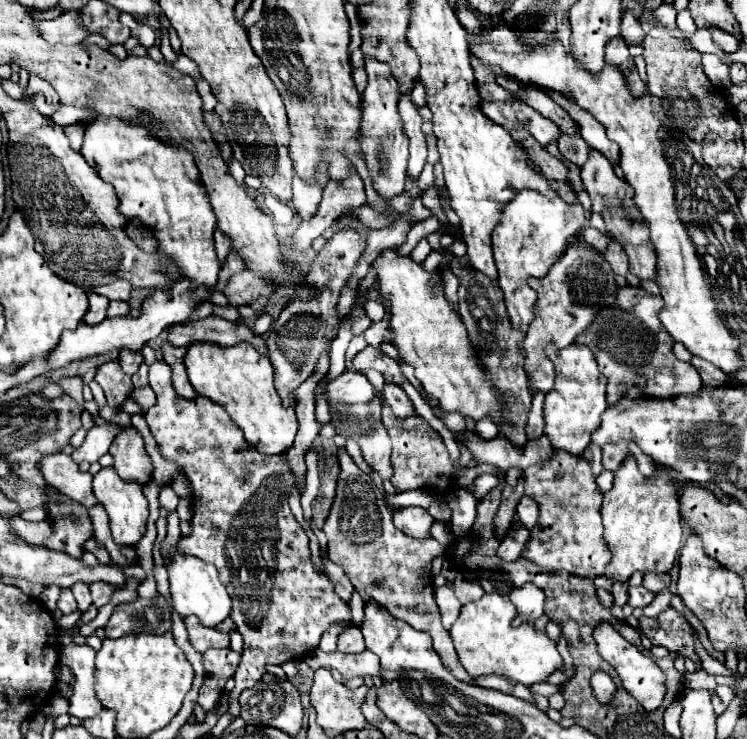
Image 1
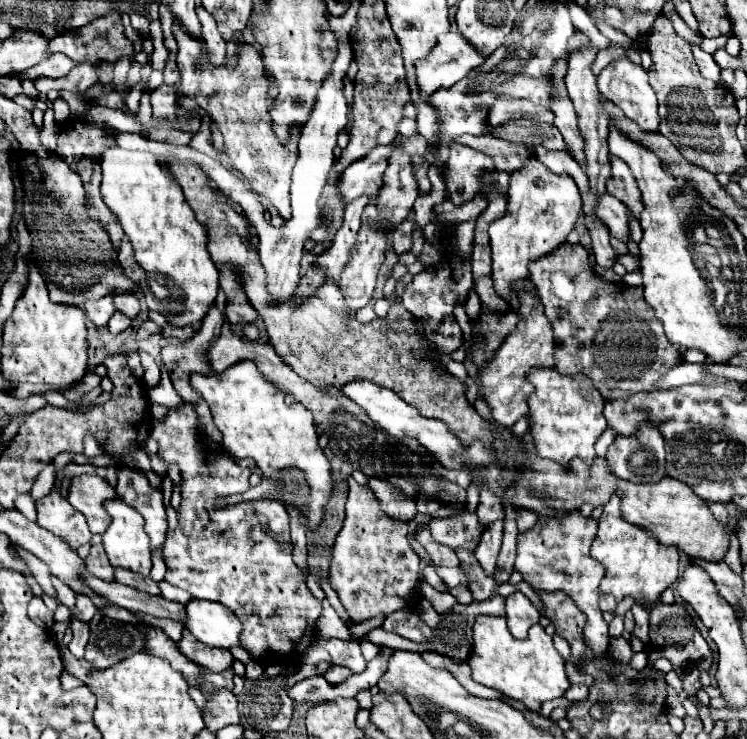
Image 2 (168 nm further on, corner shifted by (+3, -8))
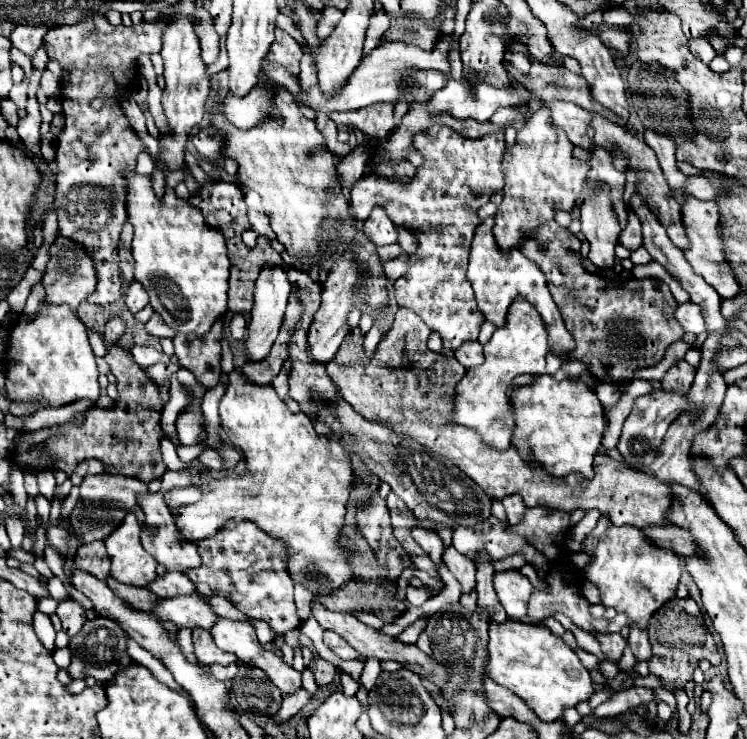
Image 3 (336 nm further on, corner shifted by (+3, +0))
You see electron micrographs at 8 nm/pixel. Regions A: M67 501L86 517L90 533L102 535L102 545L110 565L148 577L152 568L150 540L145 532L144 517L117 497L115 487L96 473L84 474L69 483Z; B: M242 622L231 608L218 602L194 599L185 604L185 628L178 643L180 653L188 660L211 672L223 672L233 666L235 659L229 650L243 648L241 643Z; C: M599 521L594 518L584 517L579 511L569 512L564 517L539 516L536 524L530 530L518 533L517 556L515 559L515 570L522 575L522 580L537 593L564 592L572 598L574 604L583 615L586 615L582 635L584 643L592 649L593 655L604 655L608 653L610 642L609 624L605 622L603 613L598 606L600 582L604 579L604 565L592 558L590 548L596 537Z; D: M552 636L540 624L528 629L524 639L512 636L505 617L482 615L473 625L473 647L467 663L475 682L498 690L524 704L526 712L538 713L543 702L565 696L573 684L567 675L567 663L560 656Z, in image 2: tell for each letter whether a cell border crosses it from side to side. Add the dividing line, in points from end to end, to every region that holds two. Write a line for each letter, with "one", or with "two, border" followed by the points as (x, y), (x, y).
A: two, border (116, 497), (113, 496), (102, 505), (111, 517), (111, 520), (100, 534)
B: two, border (185, 627), (202, 643), (213, 647), (224, 647), (228, 650)
C: one
D: one

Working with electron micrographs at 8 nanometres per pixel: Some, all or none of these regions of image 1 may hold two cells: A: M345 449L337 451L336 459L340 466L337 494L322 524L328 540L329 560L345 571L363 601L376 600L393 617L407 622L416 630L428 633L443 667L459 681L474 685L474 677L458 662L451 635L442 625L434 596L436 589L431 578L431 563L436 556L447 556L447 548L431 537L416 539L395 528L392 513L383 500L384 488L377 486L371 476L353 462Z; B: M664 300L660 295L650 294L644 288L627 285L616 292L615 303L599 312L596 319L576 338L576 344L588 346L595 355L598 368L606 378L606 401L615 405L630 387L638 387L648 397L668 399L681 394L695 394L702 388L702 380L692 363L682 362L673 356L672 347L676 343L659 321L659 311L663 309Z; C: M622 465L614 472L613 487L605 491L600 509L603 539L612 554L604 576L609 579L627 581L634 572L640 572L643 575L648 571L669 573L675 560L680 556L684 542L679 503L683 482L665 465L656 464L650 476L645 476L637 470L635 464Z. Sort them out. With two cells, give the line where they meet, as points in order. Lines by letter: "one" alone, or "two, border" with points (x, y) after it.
A: one
B: one
C: one

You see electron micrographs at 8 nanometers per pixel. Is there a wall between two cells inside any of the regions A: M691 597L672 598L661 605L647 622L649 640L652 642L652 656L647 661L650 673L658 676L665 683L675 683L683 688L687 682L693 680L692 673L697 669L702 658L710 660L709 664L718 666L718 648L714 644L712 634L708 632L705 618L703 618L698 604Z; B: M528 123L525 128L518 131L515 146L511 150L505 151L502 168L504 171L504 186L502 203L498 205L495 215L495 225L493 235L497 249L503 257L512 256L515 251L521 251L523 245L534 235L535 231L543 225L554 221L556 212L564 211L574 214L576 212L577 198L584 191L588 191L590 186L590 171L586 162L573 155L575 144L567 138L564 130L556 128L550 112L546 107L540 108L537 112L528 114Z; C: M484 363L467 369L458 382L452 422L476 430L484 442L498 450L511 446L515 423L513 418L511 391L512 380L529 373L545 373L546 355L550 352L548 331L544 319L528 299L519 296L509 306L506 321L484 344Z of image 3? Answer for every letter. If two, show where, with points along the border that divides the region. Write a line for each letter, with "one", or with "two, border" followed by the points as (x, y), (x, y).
A: one
B: one
C: one

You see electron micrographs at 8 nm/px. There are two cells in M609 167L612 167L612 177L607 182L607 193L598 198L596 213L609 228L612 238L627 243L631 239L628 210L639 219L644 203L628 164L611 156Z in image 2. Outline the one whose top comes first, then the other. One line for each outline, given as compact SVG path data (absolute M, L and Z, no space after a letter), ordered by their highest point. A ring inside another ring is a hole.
M611 156L609 167L612 167L612 177L607 182L607 193L621 200L622 204L625 204L630 212L639 219L644 203L628 164L616 156Z
M604 193L598 198L596 213L601 218L601 223L609 228L612 238L625 243L631 239L628 210L621 200L609 193Z

